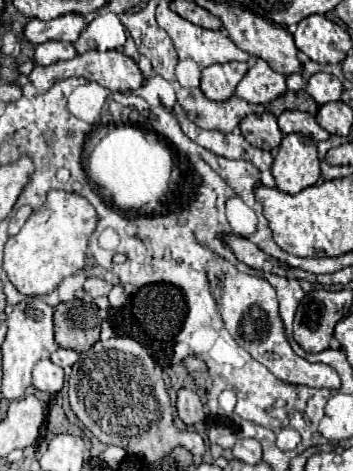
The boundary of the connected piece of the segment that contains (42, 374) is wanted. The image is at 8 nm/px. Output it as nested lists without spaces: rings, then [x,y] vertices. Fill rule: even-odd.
[[[42,359],[36,363],[32,371],[32,383],[38,391],[56,395],[64,385],[64,371],[62,367],[54,365],[50,359]]]

